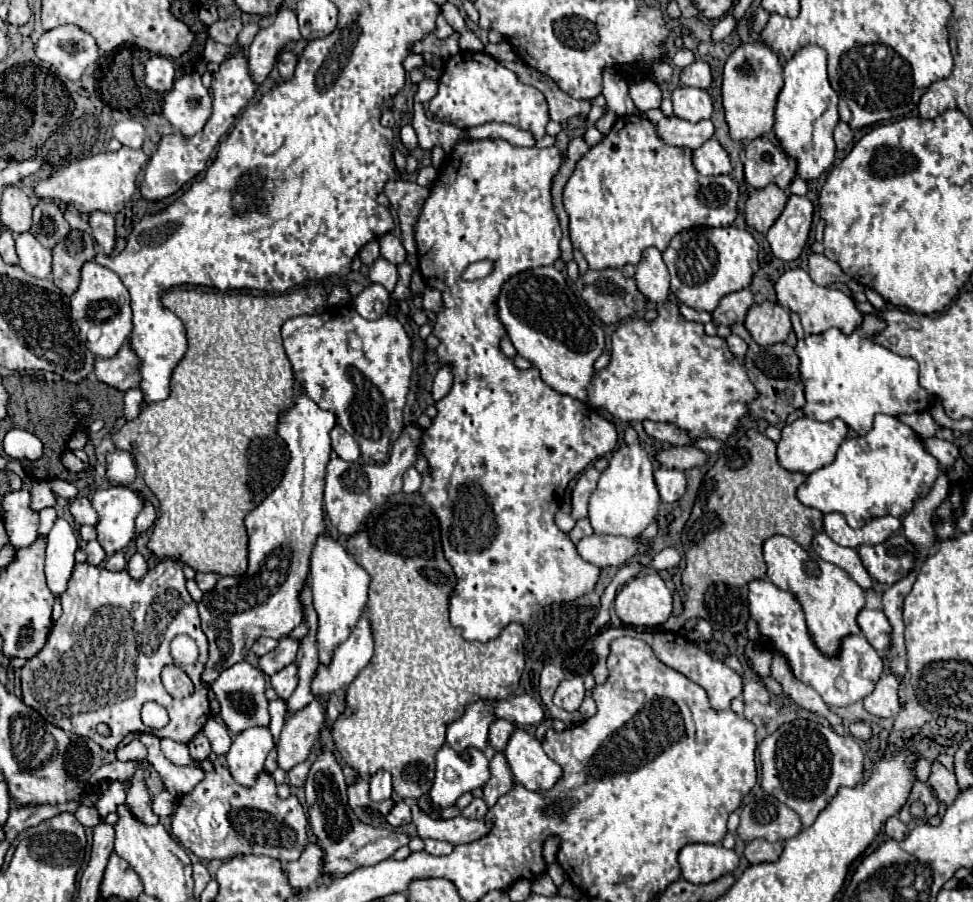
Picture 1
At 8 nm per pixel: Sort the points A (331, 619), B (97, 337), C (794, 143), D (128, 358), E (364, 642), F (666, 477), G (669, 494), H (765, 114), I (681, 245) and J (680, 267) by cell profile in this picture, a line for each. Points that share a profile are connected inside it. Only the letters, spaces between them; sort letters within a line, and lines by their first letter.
A
B
C
D
E
F G
H
I J

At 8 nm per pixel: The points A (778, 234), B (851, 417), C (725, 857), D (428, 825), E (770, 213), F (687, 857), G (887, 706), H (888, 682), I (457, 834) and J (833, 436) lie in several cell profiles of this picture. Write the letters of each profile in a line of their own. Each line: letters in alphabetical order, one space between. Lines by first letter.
A
B
C F
D I
E
G H
J

